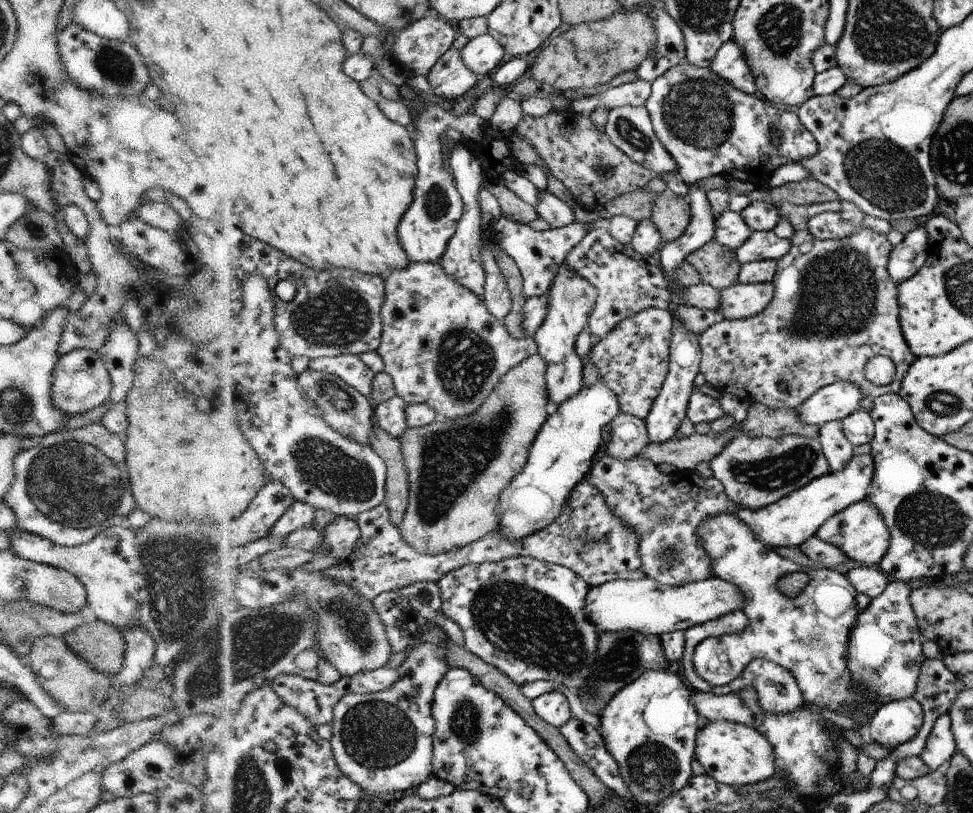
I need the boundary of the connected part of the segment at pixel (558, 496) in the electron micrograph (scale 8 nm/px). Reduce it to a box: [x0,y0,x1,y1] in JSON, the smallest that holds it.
[497,380,621,543]

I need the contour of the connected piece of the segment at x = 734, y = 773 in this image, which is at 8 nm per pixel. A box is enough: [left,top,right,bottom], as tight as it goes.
[696,721,776,788]

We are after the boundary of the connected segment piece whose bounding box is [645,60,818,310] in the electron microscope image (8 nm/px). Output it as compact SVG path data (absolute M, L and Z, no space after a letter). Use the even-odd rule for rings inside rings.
M685 60L652 81L650 96L645 107L660 144L672 155L672 160L678 166L676 173L688 187L687 199L692 206L692 222L689 223L684 234L672 242L664 243L659 250L660 267L664 271L670 291L673 293L673 303L670 310L674 310L677 305L684 304L681 300L684 287L674 280L674 270L682 262L685 262L692 252L698 251L698 248L704 247L709 240L714 239L716 224L714 210L710 206L707 192L698 186L699 182L710 176L722 176L726 180L743 180L761 188L763 185L776 182L780 166L800 162L804 158L816 155L818 143L813 133L803 126L800 115L796 112L778 109L756 95L750 96L750 94L740 92L732 84L728 84L724 78L718 76L716 72L712 72L710 67L696 68ZM774 126L780 130L778 144L772 142L772 128Z

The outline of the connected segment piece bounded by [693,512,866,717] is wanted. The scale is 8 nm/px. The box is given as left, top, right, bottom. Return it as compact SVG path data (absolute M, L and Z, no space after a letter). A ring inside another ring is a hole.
M732 512L716 514L704 520L698 526L698 540L704 552L708 552L710 556L710 562L714 566L714 577L726 582L734 582L734 586L738 586L738 590L742 592L744 596L742 611L749 617L748 626L742 632L718 636L718 638L706 638L698 644L697 650L694 651L693 664L701 677L709 681L711 685L725 685L734 681L745 670L745 666L754 659L774 661L789 669L796 677L806 704L851 717L854 704L866 702L866 692L858 686L858 682L852 680L852 674L848 672L848 662L846 662L848 636L859 615L858 606L856 606L858 592L848 577L826 568L811 570L781 557L775 550L762 544L754 536L754 531ZM803 571L808 573L810 580L796 598L790 598L778 590L776 584L782 576Z

